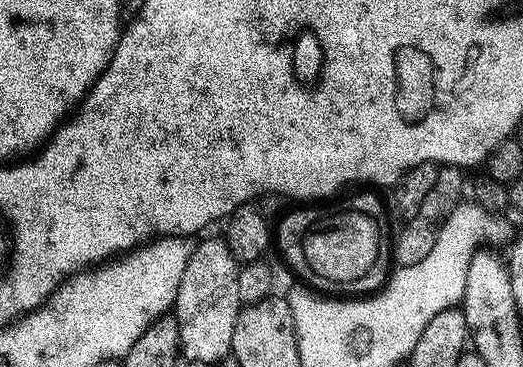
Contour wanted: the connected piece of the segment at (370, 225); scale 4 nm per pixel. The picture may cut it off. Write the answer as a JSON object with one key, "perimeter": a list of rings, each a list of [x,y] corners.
{"perimeter":[[[362,195],[355,201],[354,211],[334,215],[311,231],[310,226],[318,219],[317,213],[292,210],[287,210],[277,220],[276,247],[278,243],[291,269],[300,278],[307,279],[302,281],[319,292],[345,293],[350,297],[373,293],[385,284],[392,271],[392,243],[389,238],[386,240],[381,225],[370,216],[374,211],[374,203],[368,196]]]}

